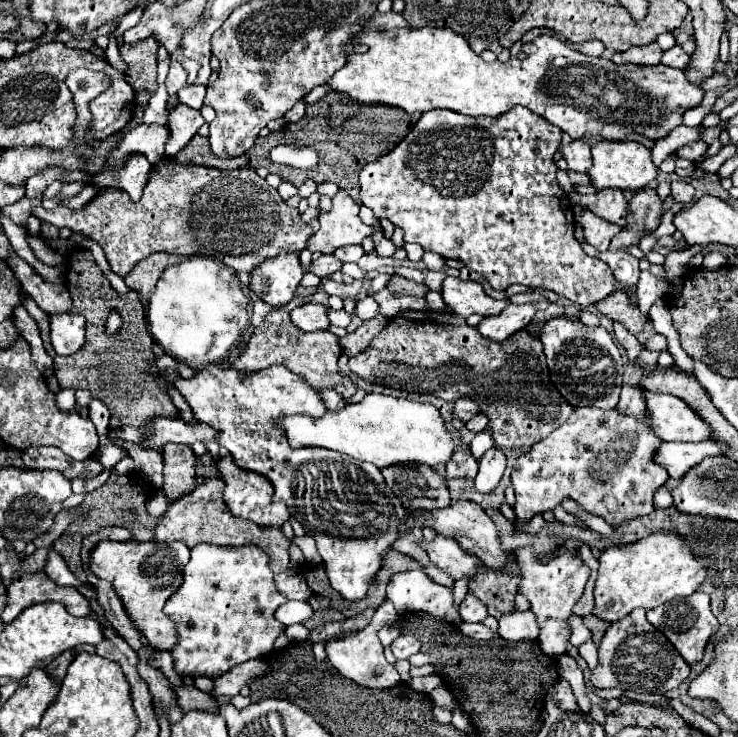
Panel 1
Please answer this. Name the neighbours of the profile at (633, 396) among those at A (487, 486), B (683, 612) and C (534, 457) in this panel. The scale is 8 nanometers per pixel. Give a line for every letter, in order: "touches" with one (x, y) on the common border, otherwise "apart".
A: apart
B: apart
C: touches (629, 415)

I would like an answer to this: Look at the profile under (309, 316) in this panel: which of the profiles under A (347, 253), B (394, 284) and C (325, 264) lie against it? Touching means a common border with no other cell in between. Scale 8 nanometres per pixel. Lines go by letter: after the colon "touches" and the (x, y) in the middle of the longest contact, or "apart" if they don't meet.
A: apart
B: apart
C: apart

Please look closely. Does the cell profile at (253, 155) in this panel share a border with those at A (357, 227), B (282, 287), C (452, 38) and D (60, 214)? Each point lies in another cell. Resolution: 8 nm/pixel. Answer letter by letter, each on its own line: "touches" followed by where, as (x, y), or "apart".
A: touches (349, 196)
B: apart
C: touches (374, 103)
D: touches (212, 166)

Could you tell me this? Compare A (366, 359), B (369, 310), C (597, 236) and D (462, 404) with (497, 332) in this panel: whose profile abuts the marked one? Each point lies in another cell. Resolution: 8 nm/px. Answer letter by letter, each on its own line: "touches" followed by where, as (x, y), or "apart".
A: touches (497, 340)
B: apart
C: apart
D: apart

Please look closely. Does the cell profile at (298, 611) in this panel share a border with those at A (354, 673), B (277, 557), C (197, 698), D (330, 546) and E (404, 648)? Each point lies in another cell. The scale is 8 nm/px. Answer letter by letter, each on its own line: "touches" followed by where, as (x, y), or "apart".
A: apart
B: apart
C: apart
D: apart
E: apart

